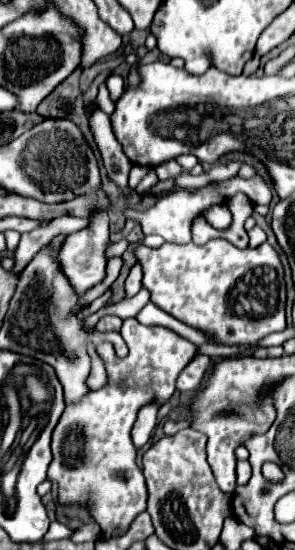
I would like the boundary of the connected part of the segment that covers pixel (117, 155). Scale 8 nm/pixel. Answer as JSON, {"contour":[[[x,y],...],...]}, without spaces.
{"contour":[[[98,106],[90,114],[90,128],[94,132],[94,140],[98,144],[98,150],[104,160],[110,180],[114,180],[122,188],[128,186],[128,172],[132,168],[132,162],[128,160],[122,146],[118,144],[114,132],[112,132],[112,126],[110,126],[110,118],[104,112],[100,112]]]}

